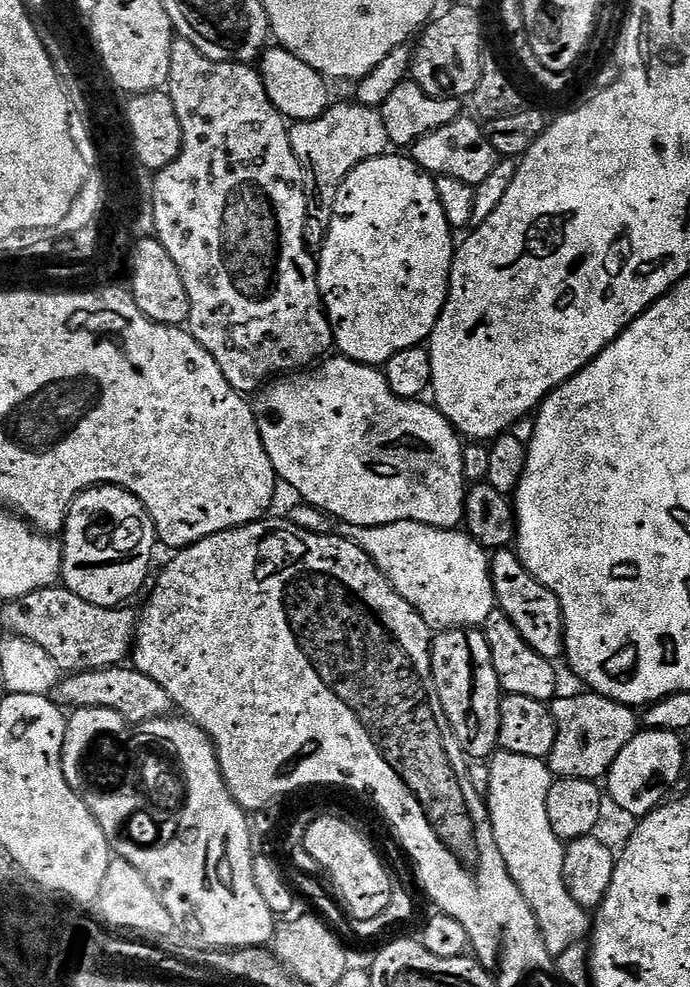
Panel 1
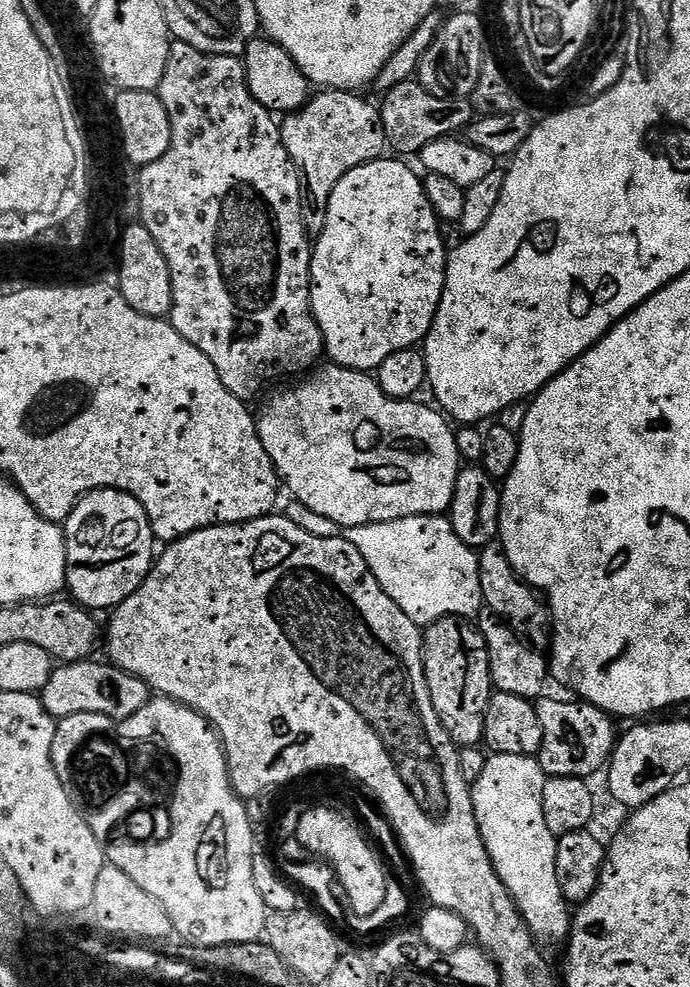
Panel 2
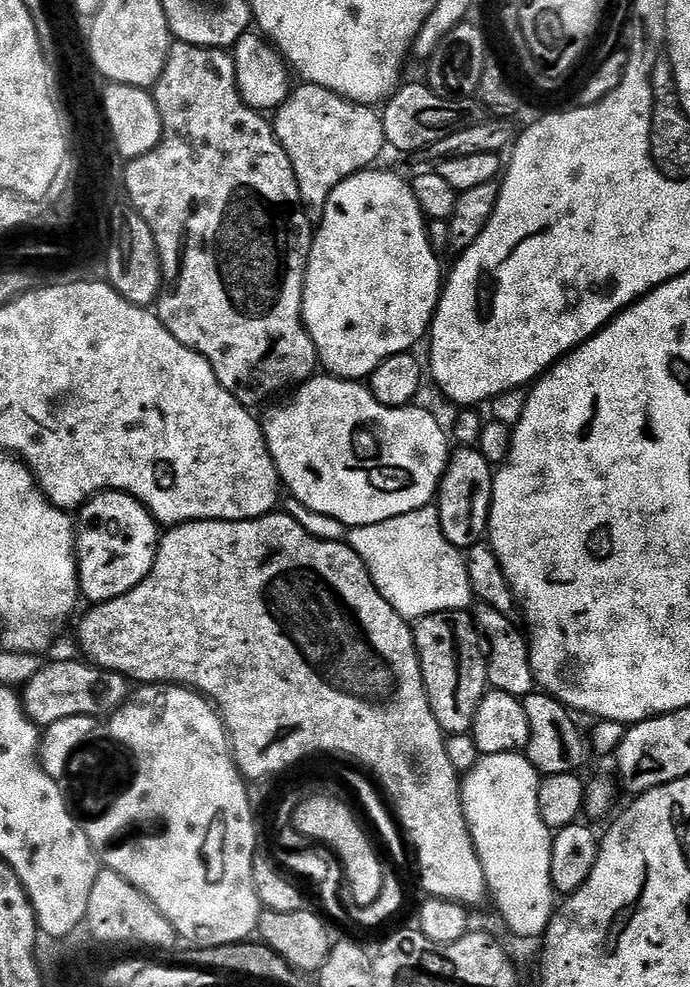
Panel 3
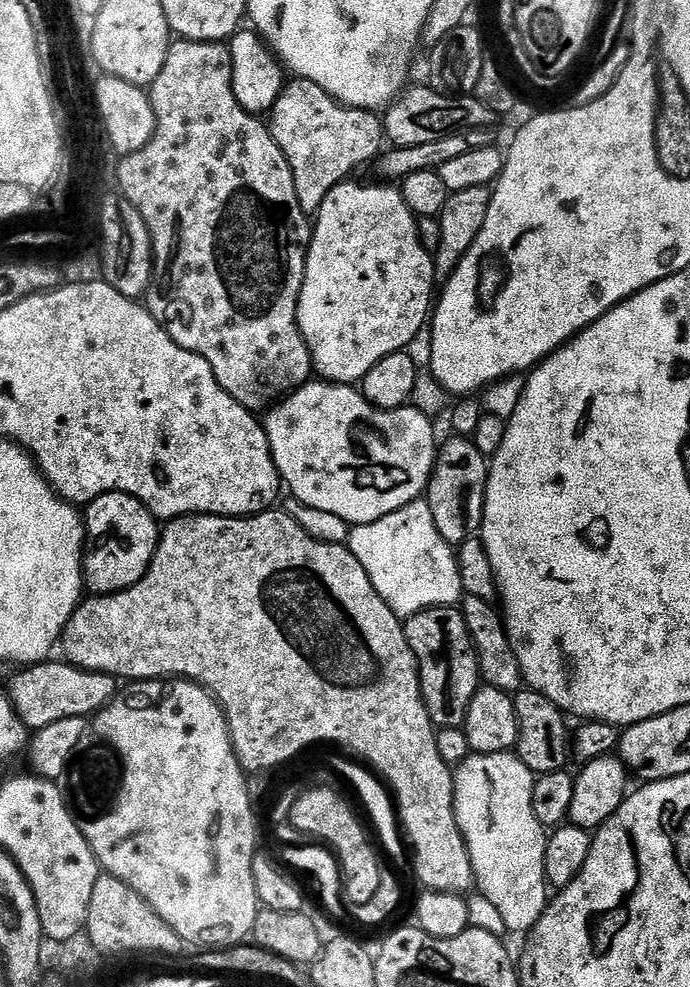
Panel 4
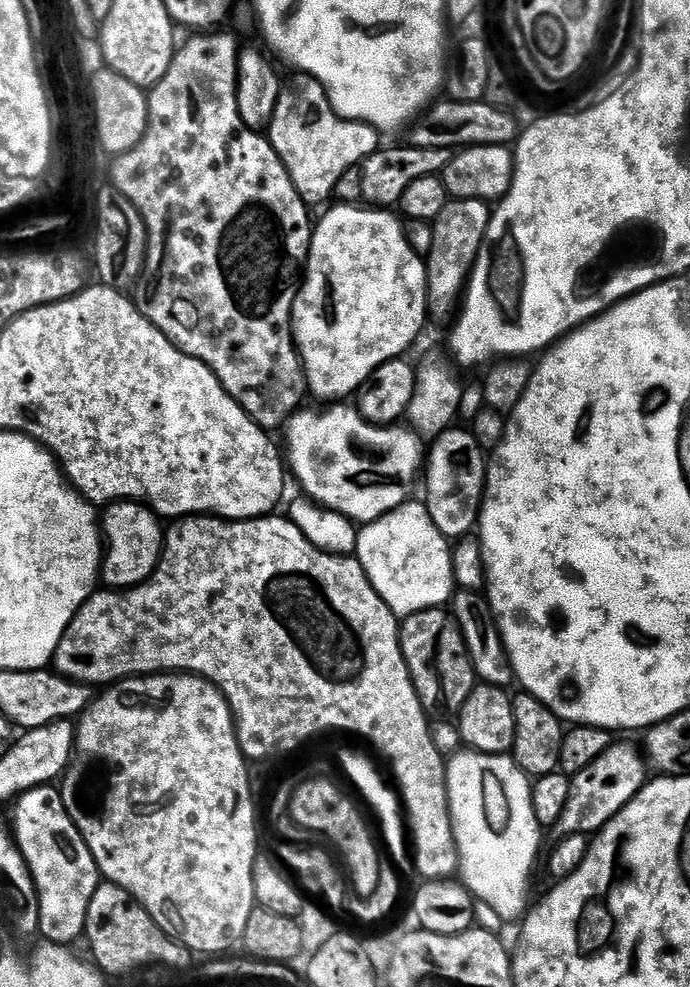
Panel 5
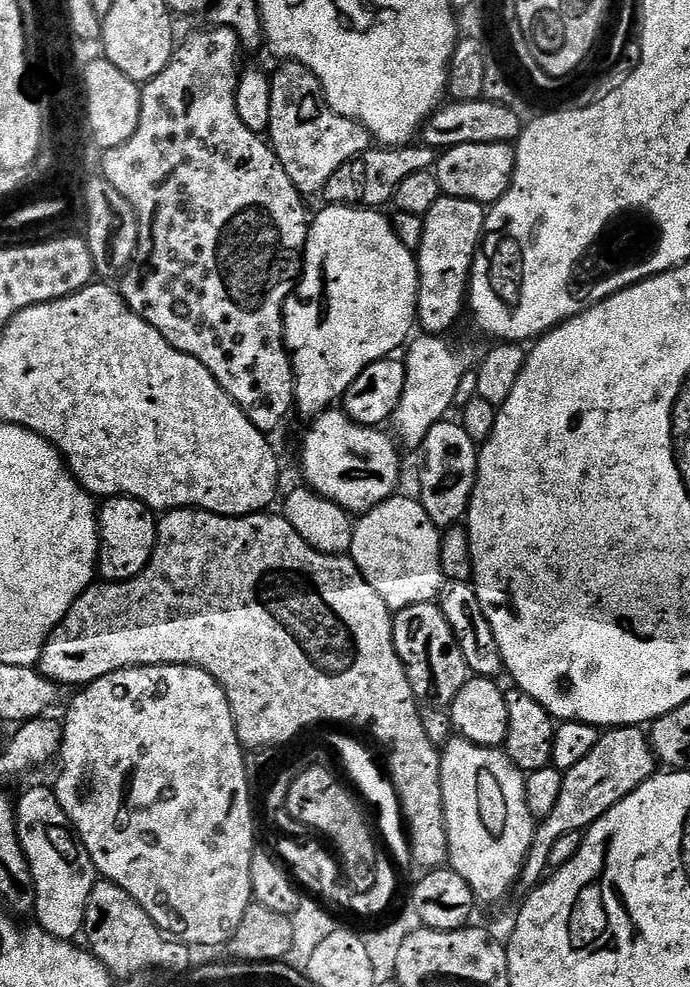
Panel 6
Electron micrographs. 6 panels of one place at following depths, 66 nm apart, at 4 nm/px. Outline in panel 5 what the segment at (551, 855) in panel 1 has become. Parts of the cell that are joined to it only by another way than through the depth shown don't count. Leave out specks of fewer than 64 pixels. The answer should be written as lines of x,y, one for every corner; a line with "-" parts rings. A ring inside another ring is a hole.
460,750
447,761
448,813
452,819
454,842
458,850
459,879
481,905
496,912
500,920
523,921
529,907
528,887
532,882
528,875
536,868
540,856
540,832
542,826
534,814
532,801
533,781
516,765
511,755
491,756
485,752

